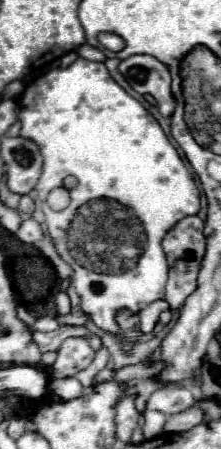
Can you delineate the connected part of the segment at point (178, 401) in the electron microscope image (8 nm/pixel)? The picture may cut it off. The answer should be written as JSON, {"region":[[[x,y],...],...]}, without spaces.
{"region":[[[171,384],[151,394],[147,400],[147,410],[159,410],[165,414],[175,414],[191,408],[195,404],[195,396],[189,388],[181,384]]]}

